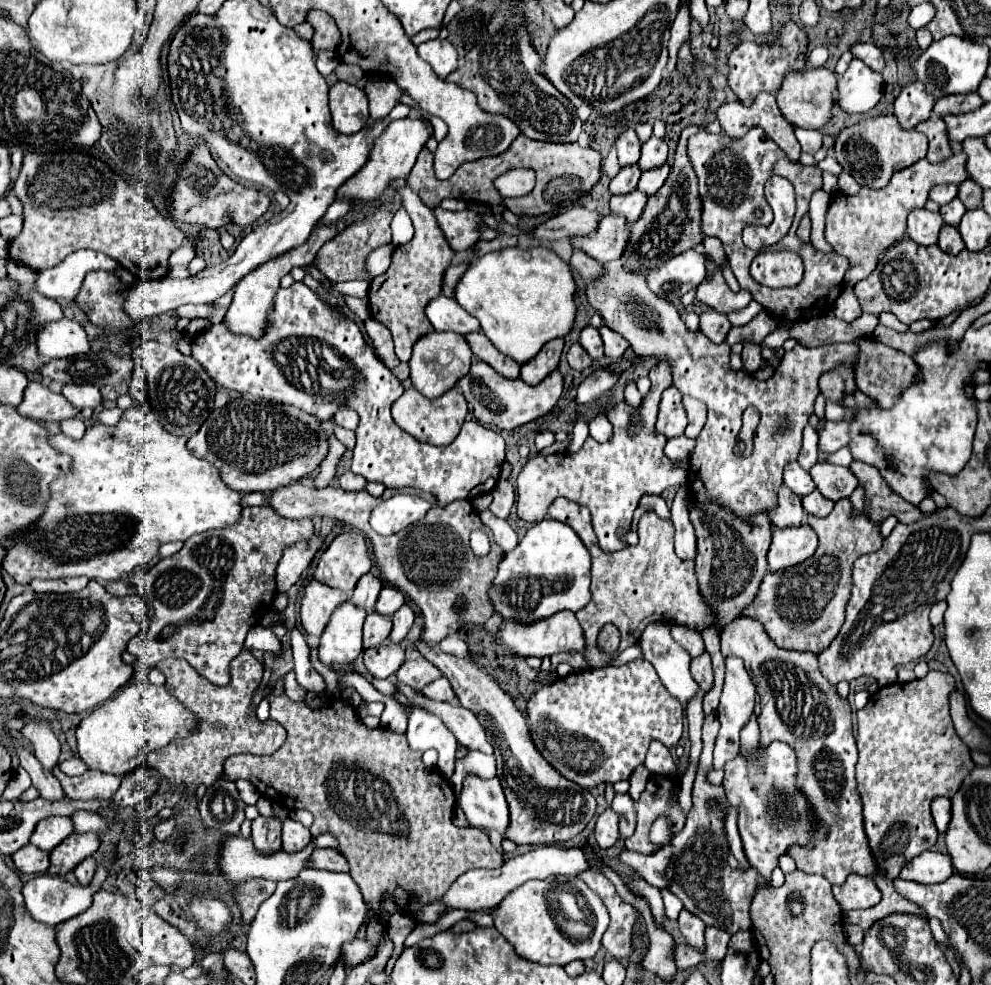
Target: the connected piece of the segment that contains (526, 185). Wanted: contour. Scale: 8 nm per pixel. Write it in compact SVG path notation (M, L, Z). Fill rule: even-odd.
M531 169L525 171L507 171L503 179L497 179L495 185L499 187L503 197L521 197L527 195L535 185L535 173Z

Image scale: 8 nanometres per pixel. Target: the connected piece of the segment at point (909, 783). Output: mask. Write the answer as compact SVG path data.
M929 671L923 679L915 679L915 681L911 681L911 683L891 683L891 685L881 687L877 693L871 695L869 703L867 703L863 709L857 711L857 747L859 747L859 761L857 761L857 767L855 767L855 771L857 771L857 791L861 793L861 801L863 801L863 823L865 823L865 833L867 833L867 837L869 837L869 847L871 847L873 857L877 859L877 863L887 871L887 879L873 877L875 883L877 883L877 887L879 887L881 893L883 893L883 899L881 899L875 907L867 909L867 911L849 911L849 913L845 913L843 917L845 917L845 923L847 923L847 925L849 925L849 923L851 923L851 925L859 925L861 929L867 931L875 921L879 921L879 919L883 919L883 917L887 917L887 915L891 915L891 913L925 915L915 903L907 901L907 899L901 897L897 891L893 891L891 879L897 877L897 871L901 871L913 857L921 855L923 851L927 851L927 849L931 849L931 847L935 845L935 841L937 841L937 829L935 829L935 823L931 821L931 803L933 803L933 799L935 799L935 797L953 799L953 793L957 793L957 789L961 787L961 781L975 769L975 761L973 761L973 757L971 757L971 749L957 737L955 727L953 727L953 721L951 721L951 715L949 715L949 695L951 695L953 689L955 689L955 679L953 679L949 673Z

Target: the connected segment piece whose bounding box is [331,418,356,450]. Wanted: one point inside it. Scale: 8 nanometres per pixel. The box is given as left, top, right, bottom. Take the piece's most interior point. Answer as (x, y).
(348, 438)

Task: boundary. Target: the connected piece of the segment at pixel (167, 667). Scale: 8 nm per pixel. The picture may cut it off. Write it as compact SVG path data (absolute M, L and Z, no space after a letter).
M241 651L231 661L231 683L225 687L213 685L181 659L165 659L157 665L157 669L167 679L165 689L183 701L191 711L201 713L201 731L185 741L175 741L149 753L146 763L161 779L166 779L173 786L183 783L189 794L194 796L199 785L204 784L209 788L221 777L227 757L237 753L269 755L283 745L287 737L283 725L273 719L261 723L253 709L253 693L263 679L263 665L253 657L251 651Z

